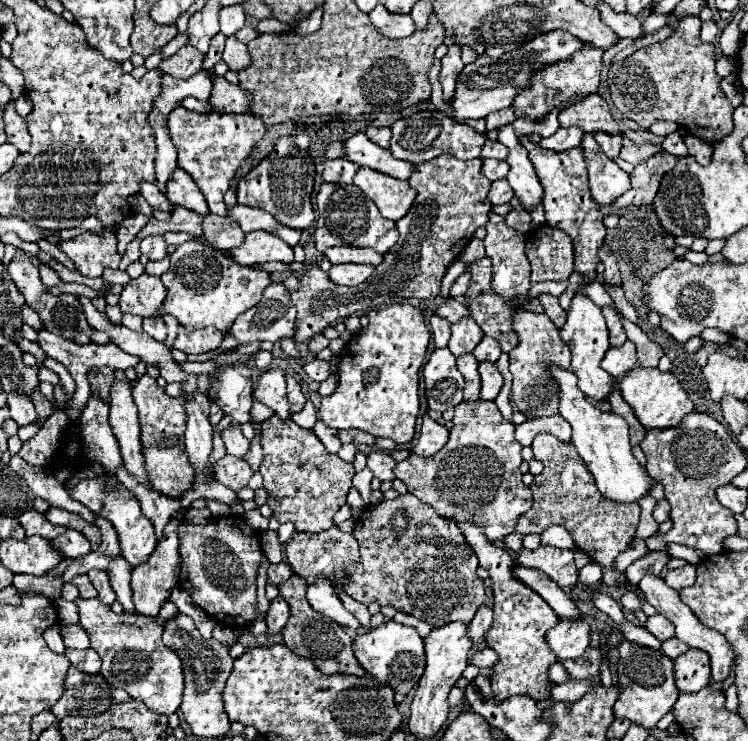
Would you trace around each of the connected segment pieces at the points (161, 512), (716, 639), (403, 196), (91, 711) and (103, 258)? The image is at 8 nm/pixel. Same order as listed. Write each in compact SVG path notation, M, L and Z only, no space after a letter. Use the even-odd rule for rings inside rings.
M124 465L116 471L116 477L140 501L142 513L152 521L158 539L162 539L162 531L164 531L166 523L180 509L180 499L168 499L166 495L160 495L152 487L148 489L138 479L132 479L132 475L128 475L128 471L126 471Z
M646 575L646 577L640 581L638 587L642 589L646 601L648 601L658 613L662 613L668 621L672 621L672 625L674 625L674 629L676 629L676 637L678 637L680 641L684 641L690 649L702 649L702 651L706 651L706 653L710 655L712 681L722 683L722 681L730 675L730 671L732 671L732 649L730 649L728 641L724 639L724 635L712 631L712 629L706 627L706 625L702 625L702 623L698 621L698 617L690 611L690 607L680 601L678 591L670 589L670 587L664 583L664 579L654 577L654 575Z
M360 167L354 175L354 185L358 185L368 199L376 203L382 217L398 221L408 213L414 203L416 191L408 185L408 181L392 179L380 171Z
M70 667L68 669L68 677L66 677L66 689L64 689L64 695L62 699L52 707L52 713L62 719L66 715L102 715L108 711L108 707L112 707L114 699L110 695L110 685L108 681L104 681L104 675L102 675L102 681L100 681L100 673L96 675L88 675L84 671L78 671L76 667Z
M104 227L102 235L86 231L74 239L62 241L60 249L76 263L76 269L84 277L100 277L106 267L118 269L120 253L116 243L116 227Z

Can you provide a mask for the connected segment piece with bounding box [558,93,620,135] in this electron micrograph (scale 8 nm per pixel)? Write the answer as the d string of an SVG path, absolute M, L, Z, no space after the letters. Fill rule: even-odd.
M596 93L588 95L586 99L582 99L576 105L568 107L566 111L560 111L558 121L560 121L562 127L576 125L586 133L598 133L598 131L608 133L608 135L620 133L618 123L610 115L608 103Z

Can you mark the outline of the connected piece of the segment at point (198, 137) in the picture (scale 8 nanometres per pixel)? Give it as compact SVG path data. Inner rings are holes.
M178 105L168 115L168 129L172 141L178 147L178 167L196 181L208 201L210 213L224 217L228 213L224 193L228 191L230 179L234 177L236 169L250 155L256 141L260 141L266 133L264 123L260 119L254 119L254 115L224 115L216 111L196 113Z

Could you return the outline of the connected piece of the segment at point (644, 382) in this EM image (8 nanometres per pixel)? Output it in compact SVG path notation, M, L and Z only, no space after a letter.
M634 367L630 373L624 375L620 383L622 397L630 403L634 409L638 421L644 425L644 429L666 429L676 427L684 415L688 415L694 409L694 403L678 383L678 379L672 373L662 373L658 369L644 369Z

